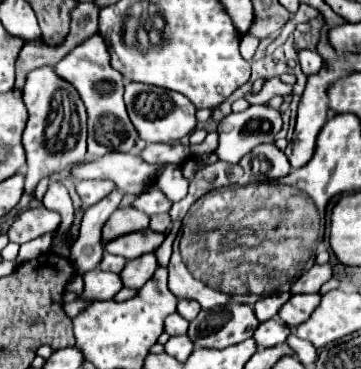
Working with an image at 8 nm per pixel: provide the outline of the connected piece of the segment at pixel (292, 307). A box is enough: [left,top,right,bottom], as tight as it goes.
[278,293,320,329]

